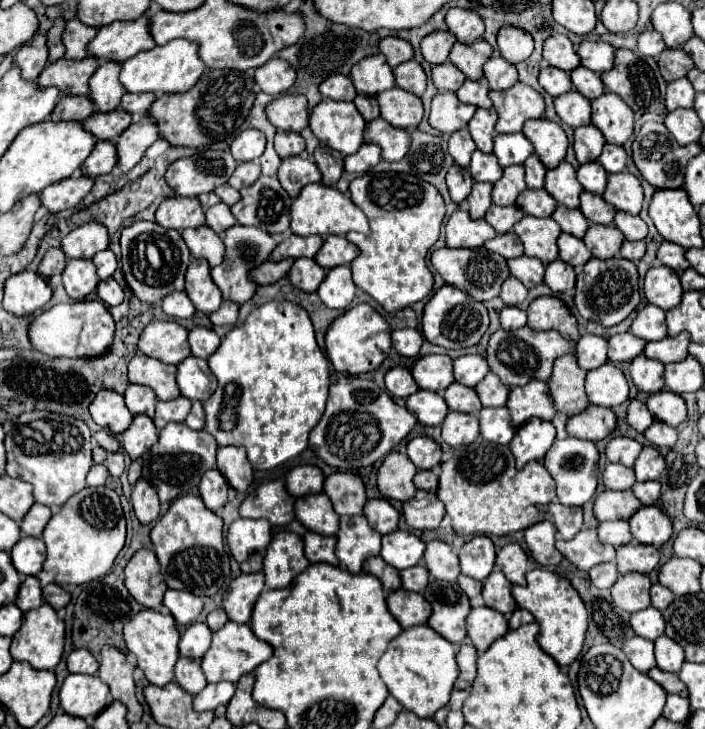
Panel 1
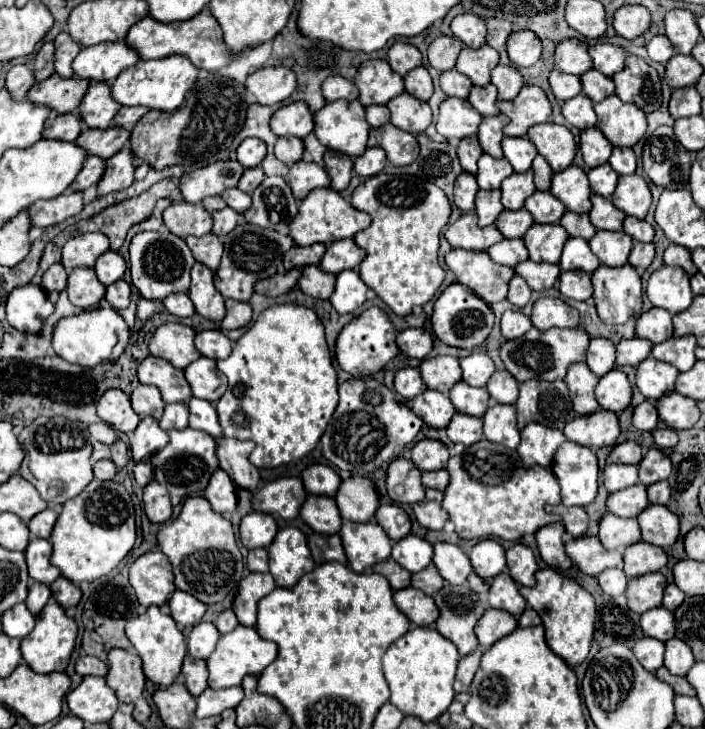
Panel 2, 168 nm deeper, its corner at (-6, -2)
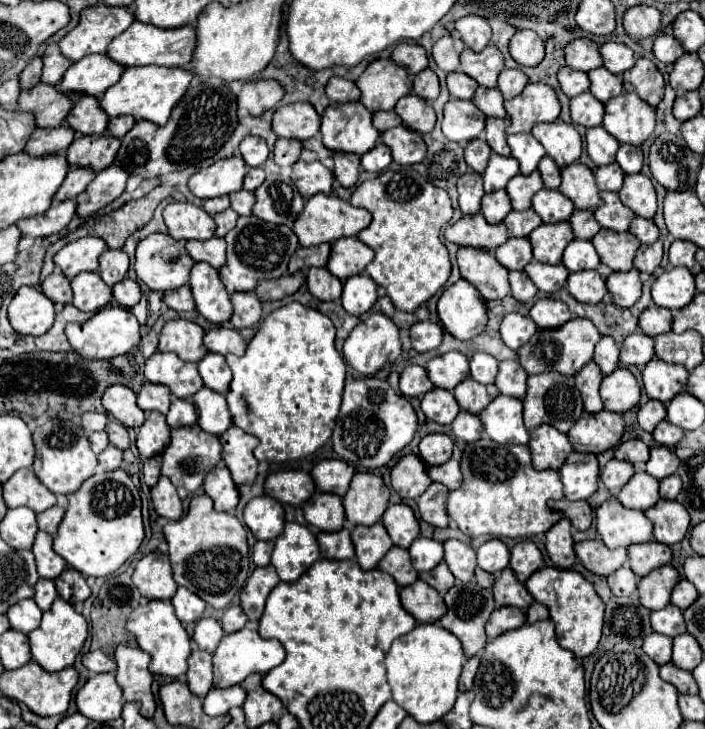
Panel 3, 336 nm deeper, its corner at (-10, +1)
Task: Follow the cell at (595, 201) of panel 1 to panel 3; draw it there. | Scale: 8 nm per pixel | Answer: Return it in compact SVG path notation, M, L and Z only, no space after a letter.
M601 192L601 200L603 200L603 206L595 210L595 220L603 228L609 228L615 232L625 232L629 228L631 220L635 218L633 210L623 206L615 192Z

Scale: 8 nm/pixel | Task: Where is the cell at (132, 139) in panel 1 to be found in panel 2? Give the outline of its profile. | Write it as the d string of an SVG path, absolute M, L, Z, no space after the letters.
M127 145L127 149L121 149L119 153L115 153L115 157L111 157L111 161L105 163L105 173L97 183L97 197L127 189L133 183L133 173L133 155Z

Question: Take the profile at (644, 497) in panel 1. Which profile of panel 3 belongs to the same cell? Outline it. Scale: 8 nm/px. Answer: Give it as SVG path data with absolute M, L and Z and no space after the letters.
M677 474L661 480L661 488L659 488L661 498L677 498L679 490L681 490L681 478Z

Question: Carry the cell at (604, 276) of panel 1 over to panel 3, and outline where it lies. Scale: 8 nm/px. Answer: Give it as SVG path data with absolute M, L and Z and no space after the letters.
M633 268L629 272L611 272L607 276L607 290L613 296L613 304L619 308L633 306L641 296L639 270Z

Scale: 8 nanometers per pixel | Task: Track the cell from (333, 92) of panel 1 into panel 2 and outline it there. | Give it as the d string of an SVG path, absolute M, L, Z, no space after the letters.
M339 75L335 77L327 77L327 81L323 81L323 97L325 101L337 101L337 99L345 99L345 101L353 101L357 99L359 91L355 87L353 81L347 81Z

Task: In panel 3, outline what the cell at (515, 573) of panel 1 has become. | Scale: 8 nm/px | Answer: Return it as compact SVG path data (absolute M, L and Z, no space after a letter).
M525 540L525 542L517 542L511 550L511 568L515 570L519 582L527 582L527 578L531 574L535 574L543 564L543 556L539 552L539 548Z

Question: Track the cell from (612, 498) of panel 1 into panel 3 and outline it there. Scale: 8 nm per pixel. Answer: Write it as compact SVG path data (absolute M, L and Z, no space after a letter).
M637 472L619 492L617 500L633 510L647 510L659 500L659 480L647 472Z

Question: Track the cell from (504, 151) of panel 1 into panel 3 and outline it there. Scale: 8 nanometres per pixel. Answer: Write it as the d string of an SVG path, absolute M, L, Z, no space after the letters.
M511 134L507 136L507 144L511 148L511 156L517 158L521 166L521 174L531 174L539 160L545 156L545 148L533 138L533 134Z

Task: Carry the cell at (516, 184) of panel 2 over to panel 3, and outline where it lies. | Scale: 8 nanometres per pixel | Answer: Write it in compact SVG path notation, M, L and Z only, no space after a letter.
M535 170L529 176L517 174L509 180L507 184L507 194L511 198L513 210L527 210L531 206L531 198L535 192L539 192L543 188L541 182L541 174Z

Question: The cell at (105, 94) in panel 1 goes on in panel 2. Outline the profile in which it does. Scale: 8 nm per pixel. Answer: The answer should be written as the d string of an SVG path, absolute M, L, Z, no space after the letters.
M89 83L89 89L77 107L81 121L91 129L109 129L111 119L115 117L121 105L111 97L109 85Z

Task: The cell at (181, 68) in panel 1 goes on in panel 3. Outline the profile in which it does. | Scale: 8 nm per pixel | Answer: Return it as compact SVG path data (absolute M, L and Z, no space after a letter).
M131 66L123 72L121 80L113 84L101 100L101 108L113 118L121 114L131 114L137 120L151 120L159 126L163 126L171 114L171 108L179 102L179 98L185 94L193 74L183 68L165 68L165 66Z

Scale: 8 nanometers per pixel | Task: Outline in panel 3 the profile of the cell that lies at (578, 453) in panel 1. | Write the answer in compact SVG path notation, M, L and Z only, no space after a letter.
M571 452L565 464L559 468L561 480L565 480L567 500L587 500L599 482L599 464L595 454Z

